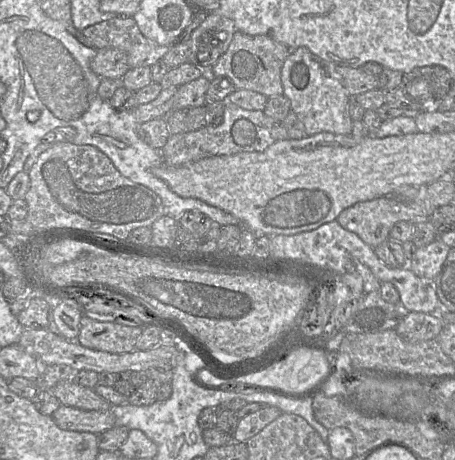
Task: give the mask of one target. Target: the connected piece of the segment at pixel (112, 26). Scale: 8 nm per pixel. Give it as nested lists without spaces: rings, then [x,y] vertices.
[[[116,16],[87,27],[82,34],[92,42],[95,49],[115,48],[124,51],[130,69],[151,67],[162,59],[170,48],[146,38],[133,17]]]

